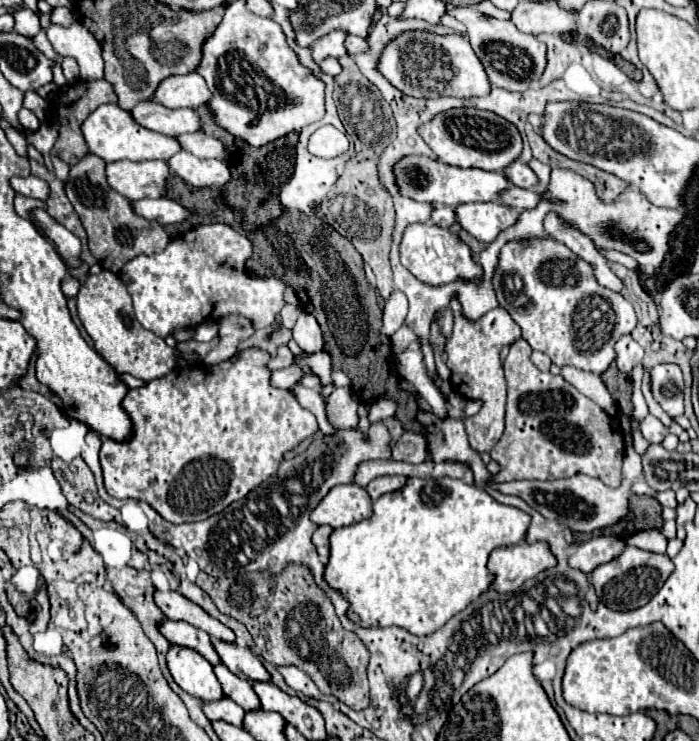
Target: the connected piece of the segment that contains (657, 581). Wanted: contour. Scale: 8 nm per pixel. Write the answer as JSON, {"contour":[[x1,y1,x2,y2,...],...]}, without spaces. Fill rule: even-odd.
{"contour":[[626,547,618,559,594,569,594,589,598,599,606,607,614,611,632,611,648,603,652,595,656,595,656,591,664,585,664,581,672,571,674,571,674,563,670,561,668,555,642,551,638,547]]}

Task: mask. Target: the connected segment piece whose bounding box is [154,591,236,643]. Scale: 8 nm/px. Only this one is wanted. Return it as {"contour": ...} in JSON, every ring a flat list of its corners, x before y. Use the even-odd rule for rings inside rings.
{"contour":[[156,591,154,601,168,619,186,621,186,623,206,631,212,637,212,641,226,641,226,643,236,641,236,635,232,629,224,627,218,619,210,617,202,607,196,607,196,603,188,603,188,599,184,599,176,591,166,591,166,593]]}

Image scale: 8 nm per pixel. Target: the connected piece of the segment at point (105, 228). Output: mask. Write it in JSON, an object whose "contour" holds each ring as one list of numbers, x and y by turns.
{"contour":[[86,155,78,165,72,165,70,177,66,181,66,195,82,219,82,225,88,233,88,245,92,255,100,261,104,269,118,273,124,267,124,263,134,259,136,255,150,255,164,251,166,245,170,243,170,237,166,235,160,223,140,219,140,215,132,211,132,201,120,195,118,191,112,191,112,187,108,187,104,167,106,163,98,155]]}

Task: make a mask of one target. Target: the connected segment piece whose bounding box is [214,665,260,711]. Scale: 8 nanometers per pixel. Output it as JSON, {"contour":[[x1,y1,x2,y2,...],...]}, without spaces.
{"contour":[[216,665,214,673,216,673,226,697,236,701,244,711,258,711,260,709,260,699,254,693,250,681,236,677,226,665]]}

